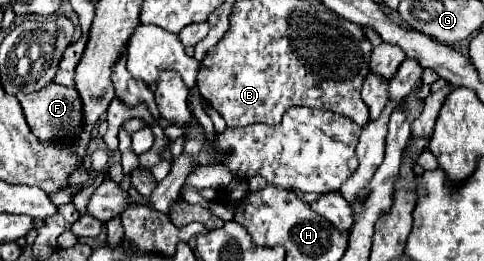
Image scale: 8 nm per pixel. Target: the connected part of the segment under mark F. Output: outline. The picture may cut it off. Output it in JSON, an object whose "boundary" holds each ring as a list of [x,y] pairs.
{"boundary":[[[47,84],[43,90],[33,92],[33,94],[17,94],[17,100],[23,108],[23,114],[27,118],[27,124],[39,140],[65,140],[73,142],[77,138],[77,132],[81,132],[83,124],[83,114],[81,114],[81,100],[75,92],[75,88],[63,88],[59,84]]]}

